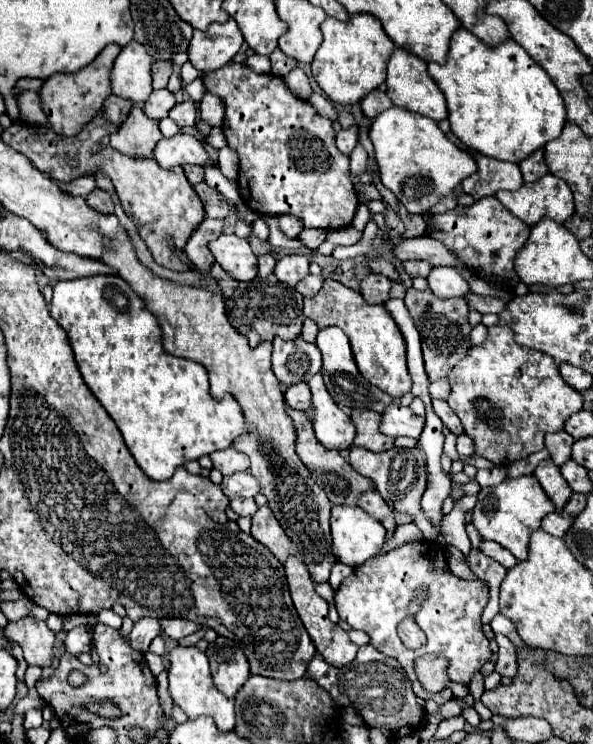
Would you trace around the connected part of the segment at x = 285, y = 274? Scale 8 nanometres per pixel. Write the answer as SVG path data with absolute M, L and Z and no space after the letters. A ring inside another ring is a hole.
M285 255L275 265L275 277L287 285L297 285L309 273L309 259L305 255Z

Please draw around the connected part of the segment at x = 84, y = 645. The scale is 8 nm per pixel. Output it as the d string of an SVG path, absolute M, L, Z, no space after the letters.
M75 627L71 631L67 631L67 639L65 639L65 649L73 655L91 651L91 637L87 633L85 627Z

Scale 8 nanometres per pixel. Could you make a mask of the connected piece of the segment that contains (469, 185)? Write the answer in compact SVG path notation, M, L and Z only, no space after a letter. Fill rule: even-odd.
M479 155L475 157L477 161L477 173L463 179L461 187L467 195L471 195L473 199L481 199L481 197L489 197L495 195L495 191L499 189L507 189L507 191L515 191L523 185L523 177L519 171L517 163L509 163L509 161L499 161L487 155Z

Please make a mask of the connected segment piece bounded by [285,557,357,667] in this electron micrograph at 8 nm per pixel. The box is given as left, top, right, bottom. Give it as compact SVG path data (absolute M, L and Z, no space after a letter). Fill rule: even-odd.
M297 557L287 559L285 575L287 575L287 581L289 581L289 591L291 591L291 599L293 599L293 605L297 609L297 615L301 617L301 621L303 621L303 625L305 625L317 653L323 655L323 659L333 667L345 667L347 663L351 663L355 659L355 655L357 655L357 645L351 643L347 631L343 631L337 623L329 621L329 617L327 617L329 605L327 605L327 601L323 597L319 597L315 593L313 581L309 577L309 571L307 571L305 563L301 559L297 559Z

